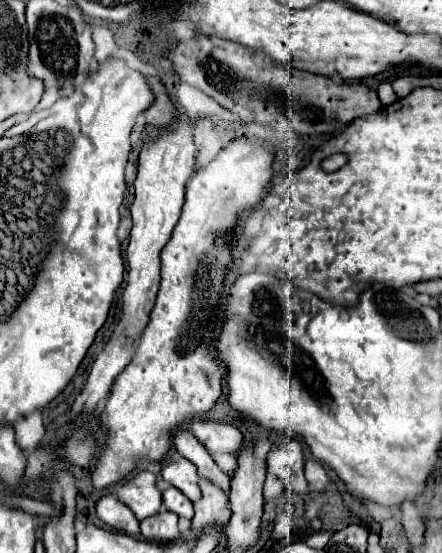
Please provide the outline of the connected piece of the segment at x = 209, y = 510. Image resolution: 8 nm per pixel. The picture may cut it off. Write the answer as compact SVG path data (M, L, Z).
M200 479L202 499L194 503L194 519L192 519L192 531L198 535L206 527L218 527L222 529L230 521L230 509L228 509L228 497L218 489L206 483L206 479Z

